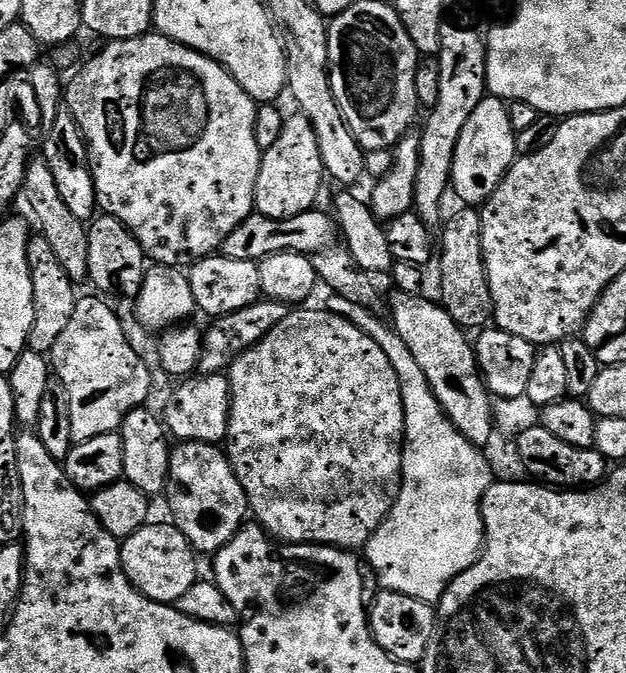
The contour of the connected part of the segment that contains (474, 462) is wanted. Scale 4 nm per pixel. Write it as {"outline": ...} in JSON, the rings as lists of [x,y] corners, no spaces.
{"outline":[[[332,294],[327,297],[327,311],[346,318],[361,328],[390,358],[394,374],[398,374],[400,397],[404,407],[404,466],[395,500],[388,517],[368,539],[366,564],[380,579],[379,587],[401,592],[410,598],[435,605],[455,576],[476,563],[484,546],[484,519],[480,503],[494,482],[483,451],[471,444],[450,422],[438,398],[426,382],[426,374],[418,366],[418,358],[410,354],[406,342],[387,319],[370,314],[358,302]]]}

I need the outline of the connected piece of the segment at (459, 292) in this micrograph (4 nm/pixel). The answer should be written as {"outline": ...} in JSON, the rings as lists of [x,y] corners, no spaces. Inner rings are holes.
{"outline":[[[472,206],[457,207],[452,217],[442,224],[444,237],[438,240],[438,264],[440,260],[440,296],[439,303],[465,330],[480,330],[493,319],[490,282],[484,265],[482,250],[482,218],[480,212]]]}

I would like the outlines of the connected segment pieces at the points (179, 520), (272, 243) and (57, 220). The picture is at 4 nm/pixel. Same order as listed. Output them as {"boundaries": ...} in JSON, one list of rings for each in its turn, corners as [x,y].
{"boundaries":[[[[180,442],[172,448],[167,496],[175,527],[180,529],[181,534],[200,554],[222,551],[246,523],[250,512],[248,499],[238,482],[235,470],[232,469],[231,460],[215,444]]],[[[321,210],[303,212],[290,218],[266,218],[253,214],[245,218],[242,226],[238,226],[229,234],[224,243],[223,255],[239,260],[265,260],[267,256],[282,254],[283,252],[302,252],[305,254],[319,254],[329,251],[332,244],[338,240],[338,224],[331,215]]],[[[33,159],[28,165],[28,174],[24,179],[23,199],[28,199],[36,220],[40,223],[39,231],[50,242],[62,270],[72,279],[72,283],[80,286],[88,280],[90,270],[90,242],[88,241],[89,225],[76,217],[62,202],[62,194],[58,194],[58,185],[54,182],[54,170],[50,170],[47,159]]]]}

